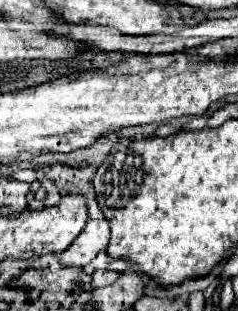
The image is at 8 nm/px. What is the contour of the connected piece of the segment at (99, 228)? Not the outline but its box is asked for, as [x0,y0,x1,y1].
[61,217,109,267]

